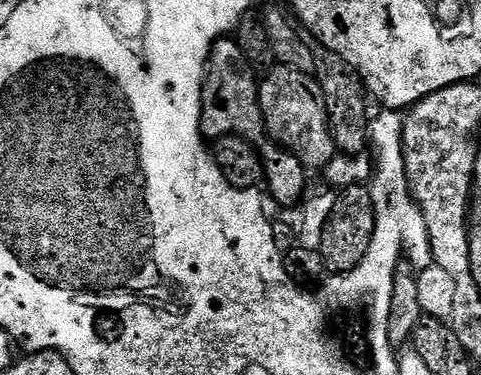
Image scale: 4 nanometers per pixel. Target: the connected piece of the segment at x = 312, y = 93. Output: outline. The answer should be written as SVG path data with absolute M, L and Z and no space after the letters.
M277 64L274 67L259 82L261 114L265 117L265 128L278 146L289 150L305 167L324 167L335 157L335 147L325 119L321 91L310 75L295 72L289 66Z

